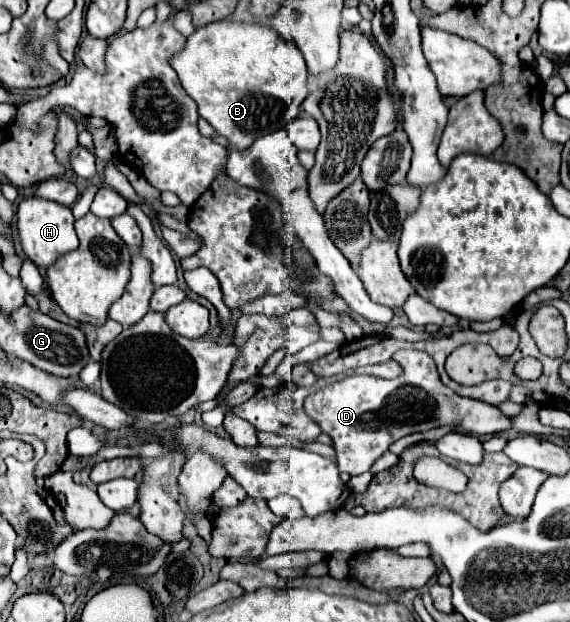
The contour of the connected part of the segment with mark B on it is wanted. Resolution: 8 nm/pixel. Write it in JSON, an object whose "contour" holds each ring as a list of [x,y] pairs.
{"contour":[[[227,17],[227,19],[223,19],[223,21],[215,21],[215,23],[197,27],[195,33],[187,37],[185,47],[171,57],[171,67],[177,71],[179,81],[181,81],[183,89],[187,91],[187,95],[199,105],[199,115],[201,115],[205,121],[209,121],[211,127],[213,127],[219,135],[227,137],[233,149],[247,149],[257,137],[267,135],[267,133],[273,133],[273,131],[285,127],[289,121],[293,121],[293,119],[299,115],[299,105],[301,105],[303,99],[307,97],[307,67],[305,67],[305,59],[301,57],[301,51],[299,51],[293,43],[281,41],[281,37],[277,37],[277,31],[273,31],[271,27],[261,25],[261,23],[239,23],[239,21],[233,21],[233,19]]]}

